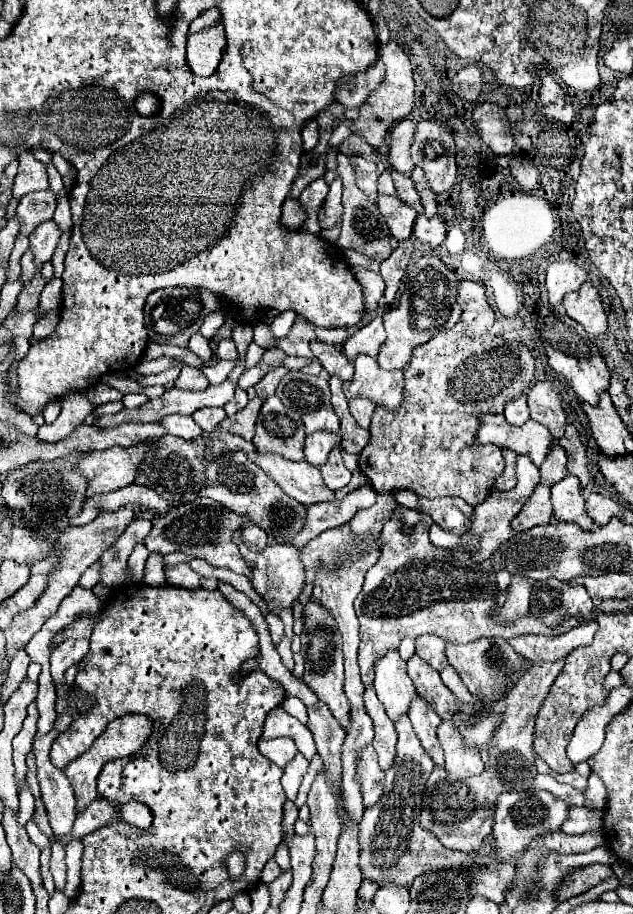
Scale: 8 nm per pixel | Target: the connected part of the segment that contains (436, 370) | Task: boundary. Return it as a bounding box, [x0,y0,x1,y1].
[358,294,534,506]

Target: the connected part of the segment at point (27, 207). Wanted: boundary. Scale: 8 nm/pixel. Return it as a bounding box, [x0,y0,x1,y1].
[16,190,56,236]

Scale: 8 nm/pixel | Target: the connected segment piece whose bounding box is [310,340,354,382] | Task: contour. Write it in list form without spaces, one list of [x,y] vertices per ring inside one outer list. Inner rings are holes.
[[[312,342],[310,350],[314,352],[316,360],[322,364],[322,368],[328,372],[328,376],[336,376],[342,382],[350,382],[352,374],[354,374],[354,366],[344,358],[344,352],[336,350],[330,344],[324,342]]]

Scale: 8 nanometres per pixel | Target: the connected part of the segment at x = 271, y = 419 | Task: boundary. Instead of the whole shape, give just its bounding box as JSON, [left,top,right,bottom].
[252,396,304,460]

